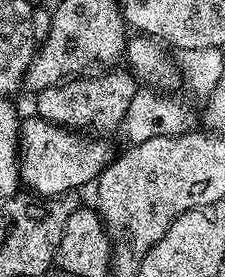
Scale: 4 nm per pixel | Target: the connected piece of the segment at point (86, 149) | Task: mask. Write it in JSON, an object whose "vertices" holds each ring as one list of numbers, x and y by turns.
{"vertices":[[39,115,31,116,25,116,20,127,21,182,25,186,28,184,35,196,45,199,80,191,83,185,91,186,114,156,114,150,104,142,107,140,80,131,69,131]]}

